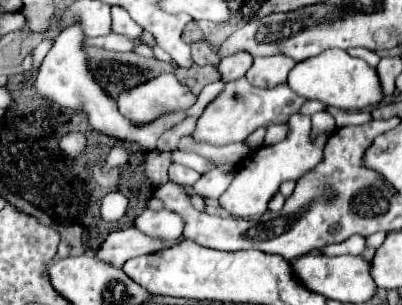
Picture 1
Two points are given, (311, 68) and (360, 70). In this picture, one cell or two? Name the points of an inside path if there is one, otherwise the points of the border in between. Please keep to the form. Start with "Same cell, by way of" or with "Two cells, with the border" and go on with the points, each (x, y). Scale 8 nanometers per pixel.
Same cell, by way of (358, 62)

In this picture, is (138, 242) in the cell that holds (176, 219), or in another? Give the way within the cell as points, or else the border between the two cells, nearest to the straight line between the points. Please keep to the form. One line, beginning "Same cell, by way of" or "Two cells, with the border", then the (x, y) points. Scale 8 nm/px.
Two cells, with the border (133, 226), (138, 227), (146, 235), (161, 237), (167, 240), (177, 239), (183, 234)

